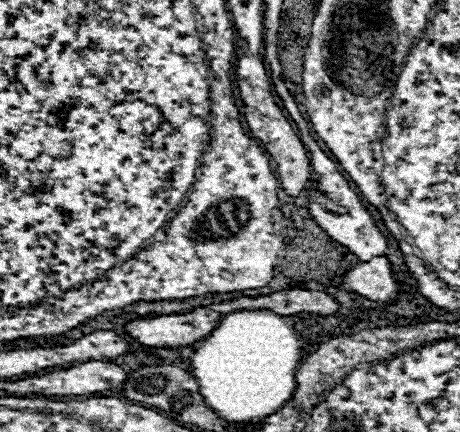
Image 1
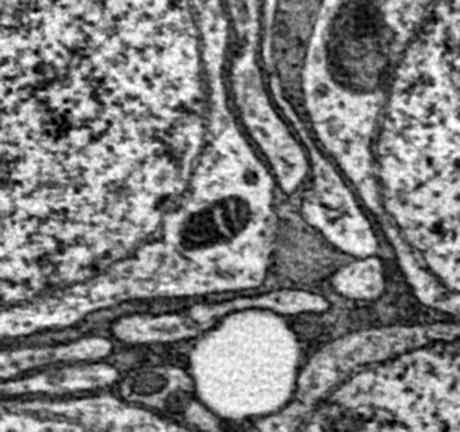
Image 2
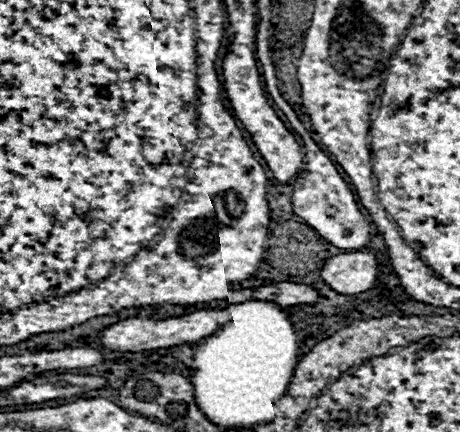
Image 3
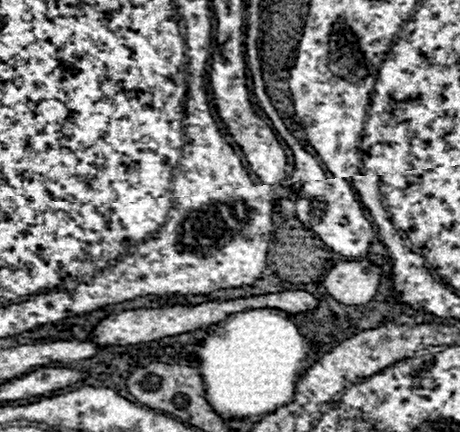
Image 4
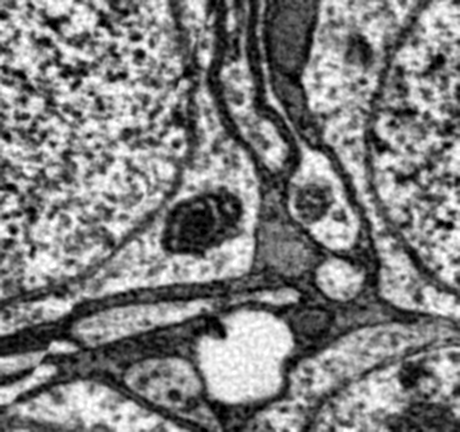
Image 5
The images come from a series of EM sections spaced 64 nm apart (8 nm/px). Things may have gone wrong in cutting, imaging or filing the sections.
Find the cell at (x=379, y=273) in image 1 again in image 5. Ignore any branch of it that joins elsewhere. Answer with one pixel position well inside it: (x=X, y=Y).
(x=338, y=278)

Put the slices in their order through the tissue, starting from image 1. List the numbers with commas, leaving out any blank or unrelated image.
1, 2, 3, 4, 5

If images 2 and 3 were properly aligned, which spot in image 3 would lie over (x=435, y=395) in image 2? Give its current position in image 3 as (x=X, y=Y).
(x=433, y=387)

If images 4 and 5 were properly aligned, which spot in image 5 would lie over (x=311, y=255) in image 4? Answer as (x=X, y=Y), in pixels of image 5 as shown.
(x=306, y=249)

